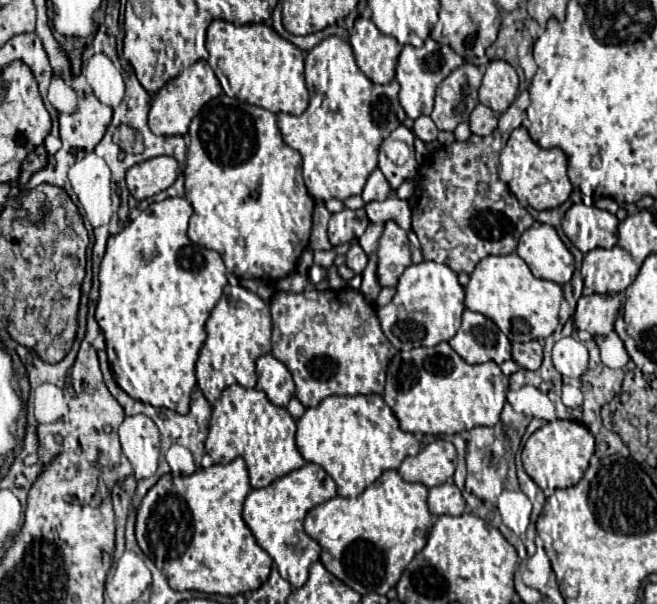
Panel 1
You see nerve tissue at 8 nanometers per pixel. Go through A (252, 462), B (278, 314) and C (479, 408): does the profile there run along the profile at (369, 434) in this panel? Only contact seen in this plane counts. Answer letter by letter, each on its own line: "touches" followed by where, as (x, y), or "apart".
A: touches (296, 444)
B: touches (344, 394)
C: touches (396, 417)

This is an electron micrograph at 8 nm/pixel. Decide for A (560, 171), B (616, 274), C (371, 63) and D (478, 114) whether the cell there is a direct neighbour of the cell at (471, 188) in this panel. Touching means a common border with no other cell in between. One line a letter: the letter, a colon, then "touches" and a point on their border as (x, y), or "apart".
A: touches (504, 181)
B: apart
C: apart
D: touches (483, 136)

